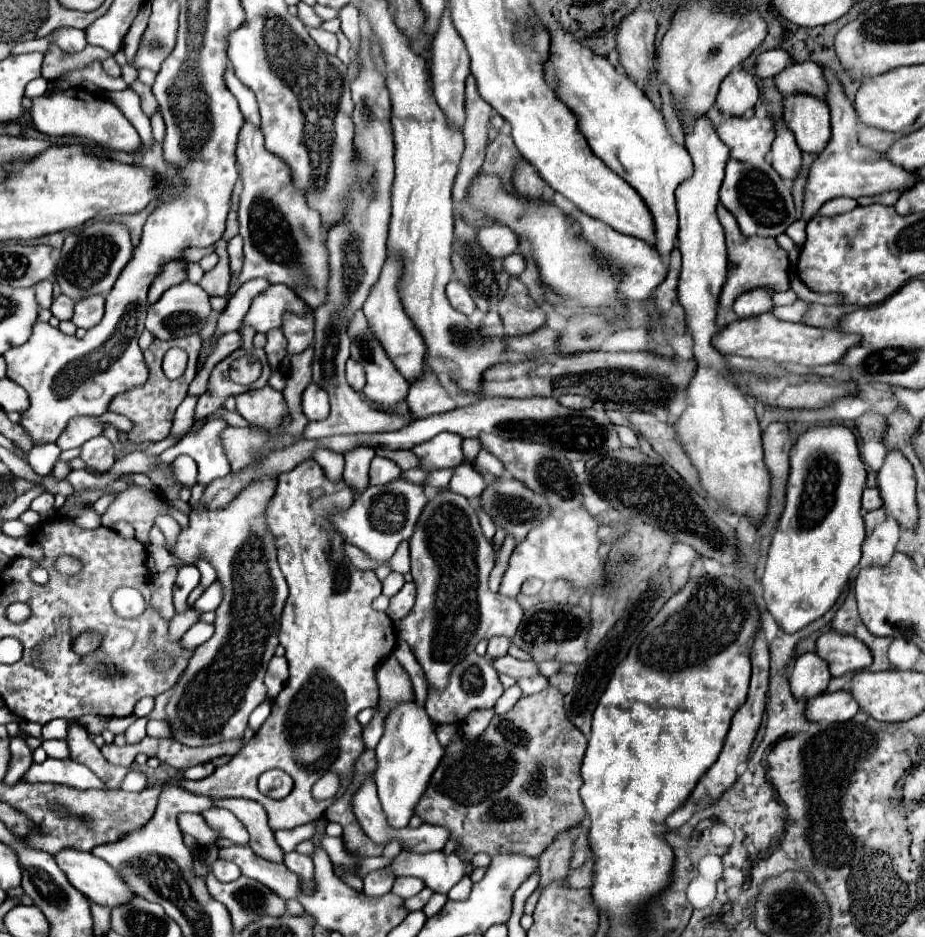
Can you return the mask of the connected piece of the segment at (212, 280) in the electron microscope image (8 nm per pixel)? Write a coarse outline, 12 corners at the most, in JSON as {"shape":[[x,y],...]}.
{"shape":[[219,239],[219,263],[201,279],[209,296],[225,296],[231,272],[227,243]]}

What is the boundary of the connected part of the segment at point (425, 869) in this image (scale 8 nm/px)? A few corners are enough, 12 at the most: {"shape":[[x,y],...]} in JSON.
{"shape":[[401,851],[387,869],[449,893],[473,865],[457,853]]}

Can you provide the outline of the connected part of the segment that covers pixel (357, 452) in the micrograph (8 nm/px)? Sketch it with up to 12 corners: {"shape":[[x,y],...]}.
{"shape":[[371,447],[345,455],[345,483],[355,497],[369,487]]}

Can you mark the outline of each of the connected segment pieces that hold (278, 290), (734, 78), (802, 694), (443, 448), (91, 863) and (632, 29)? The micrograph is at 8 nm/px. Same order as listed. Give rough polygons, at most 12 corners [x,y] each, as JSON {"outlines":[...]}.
{"outlines":[[[269,285],[253,299],[241,327],[281,327],[285,311],[307,305],[289,287]],[[735,69],[723,79],[715,105],[743,117],[753,109],[755,77]],[[815,651],[799,655],[789,675],[797,699],[827,689],[831,673]],[[441,433],[413,449],[419,469],[463,463],[461,437]],[[75,849],[55,855],[69,883],[93,903],[131,901],[127,883],[103,859]],[[629,11],[617,25],[619,63],[647,83],[657,21]]]}

